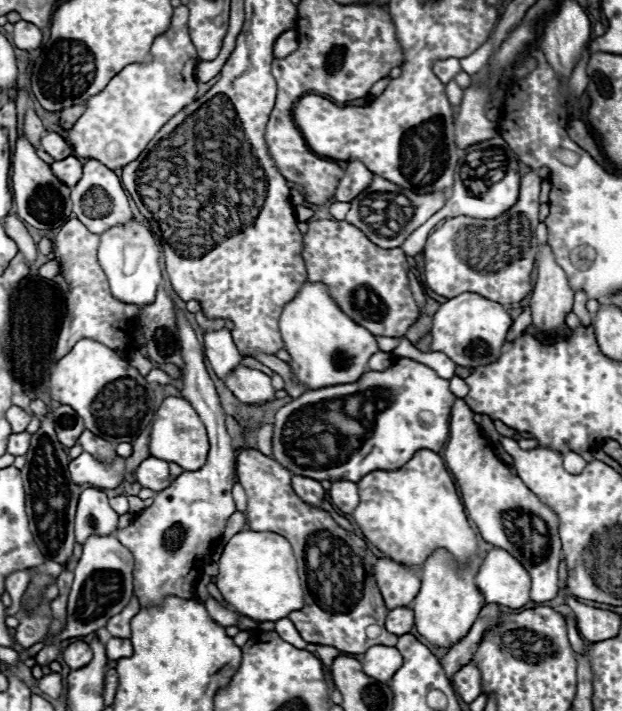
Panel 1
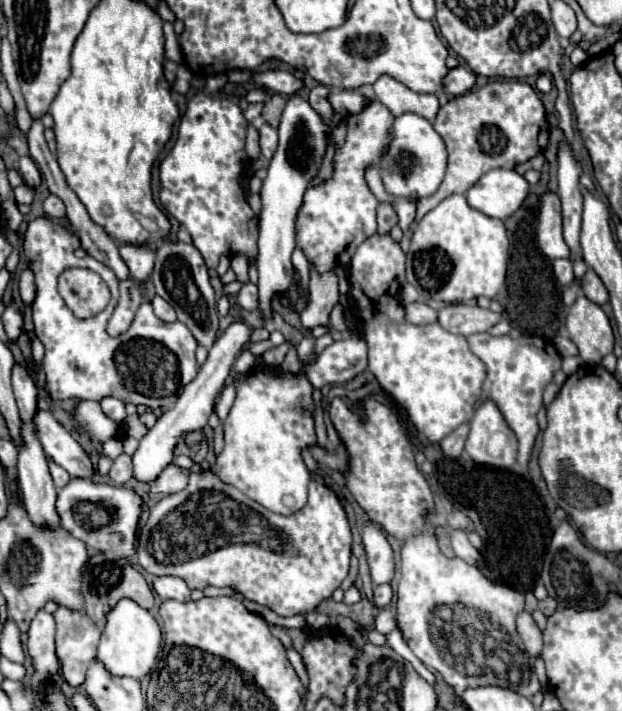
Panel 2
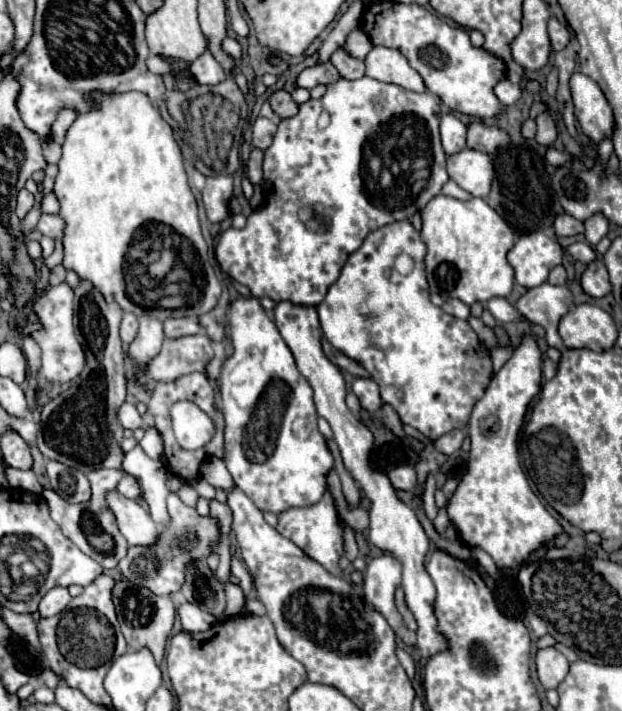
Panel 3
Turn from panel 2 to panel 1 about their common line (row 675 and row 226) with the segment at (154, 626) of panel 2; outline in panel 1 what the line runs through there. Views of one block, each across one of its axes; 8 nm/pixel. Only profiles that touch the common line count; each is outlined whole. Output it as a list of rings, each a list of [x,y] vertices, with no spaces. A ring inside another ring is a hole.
[[[130,220],[128,224],[112,226],[108,232],[100,234],[98,260],[108,276],[112,294],[122,302],[146,306],[154,300],[156,288],[162,282],[158,258],[160,258],[160,248],[156,246],[154,234],[138,220]]]

